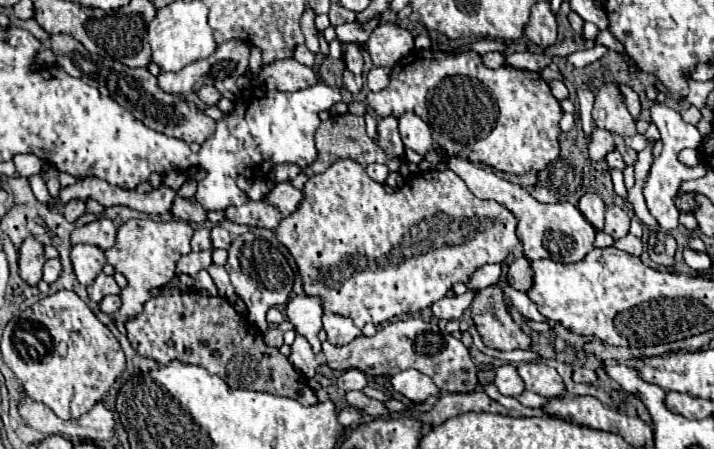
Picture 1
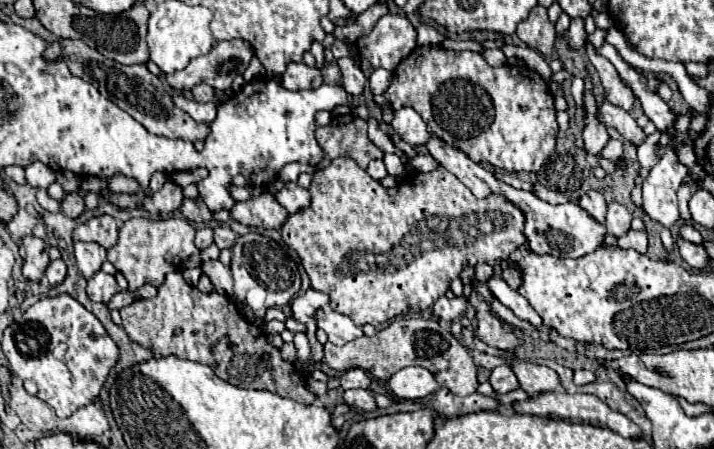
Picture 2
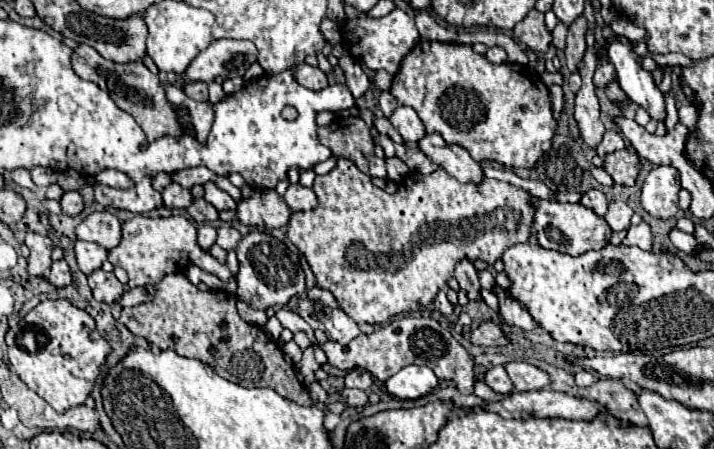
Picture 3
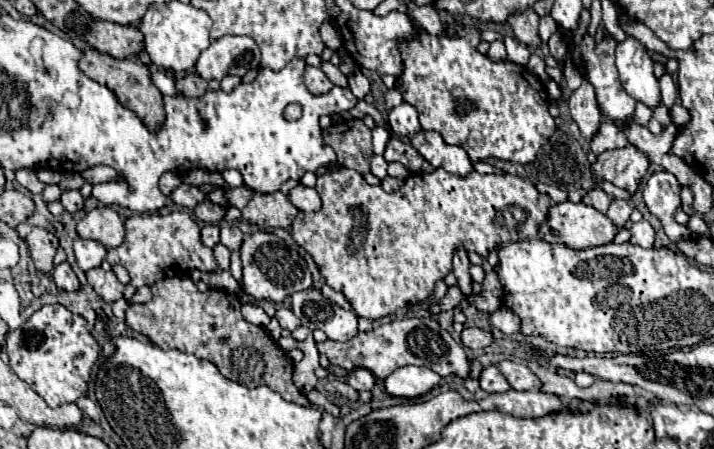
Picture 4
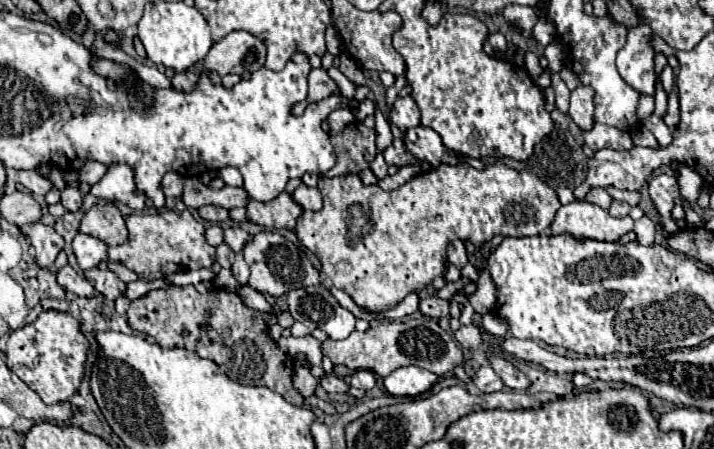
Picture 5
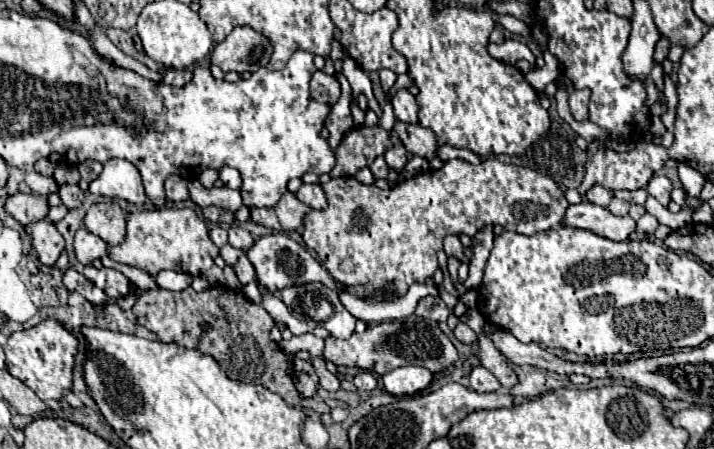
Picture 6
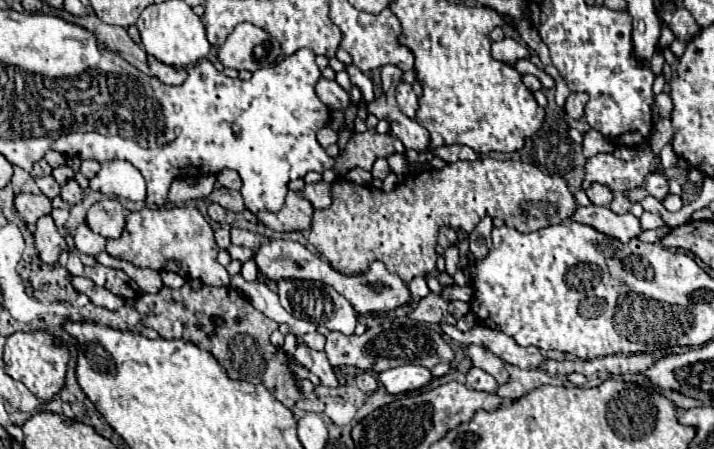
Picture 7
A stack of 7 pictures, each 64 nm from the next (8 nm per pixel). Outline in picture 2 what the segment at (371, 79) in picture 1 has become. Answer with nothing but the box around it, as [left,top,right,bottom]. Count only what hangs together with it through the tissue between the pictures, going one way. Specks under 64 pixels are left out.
[368,68,392,94]

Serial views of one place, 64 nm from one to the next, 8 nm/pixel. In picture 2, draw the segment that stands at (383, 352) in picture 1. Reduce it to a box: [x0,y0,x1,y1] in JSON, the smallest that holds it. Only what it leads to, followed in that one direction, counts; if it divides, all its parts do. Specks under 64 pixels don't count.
[324,318,478,396]

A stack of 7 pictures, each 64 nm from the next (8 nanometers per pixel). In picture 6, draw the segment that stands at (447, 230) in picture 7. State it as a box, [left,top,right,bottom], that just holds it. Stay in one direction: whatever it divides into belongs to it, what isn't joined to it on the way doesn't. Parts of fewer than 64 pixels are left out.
[444,236,462,260]

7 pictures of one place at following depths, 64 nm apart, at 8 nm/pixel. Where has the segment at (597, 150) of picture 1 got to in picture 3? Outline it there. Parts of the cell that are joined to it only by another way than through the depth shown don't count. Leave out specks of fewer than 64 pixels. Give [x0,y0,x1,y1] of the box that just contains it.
[574,41,604,148]

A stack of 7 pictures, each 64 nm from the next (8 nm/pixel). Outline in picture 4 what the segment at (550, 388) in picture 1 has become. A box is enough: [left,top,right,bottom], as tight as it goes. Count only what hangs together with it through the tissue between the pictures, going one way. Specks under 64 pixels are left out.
[496,360,540,390]

